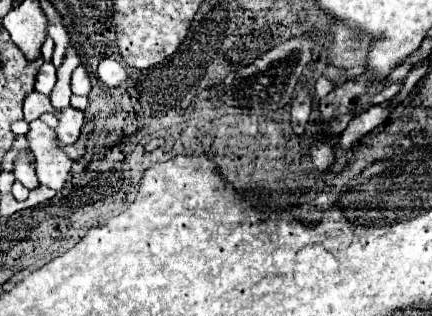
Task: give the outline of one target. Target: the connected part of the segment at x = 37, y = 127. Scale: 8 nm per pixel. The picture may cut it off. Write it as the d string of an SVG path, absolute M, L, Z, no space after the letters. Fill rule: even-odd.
M39 119L32 121L26 134L28 146L36 156L36 170L40 184L60 190L72 166L72 158L60 146L54 130Z

